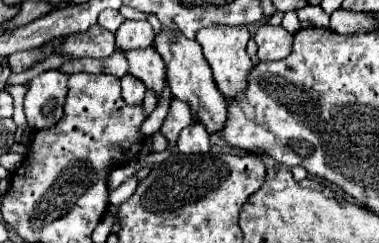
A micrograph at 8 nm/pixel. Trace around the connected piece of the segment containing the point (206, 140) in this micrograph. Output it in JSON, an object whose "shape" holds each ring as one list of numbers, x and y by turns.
{"shape":[[190,124,180,132,176,146,182,154,206,154,210,152,210,134,202,124]]}

